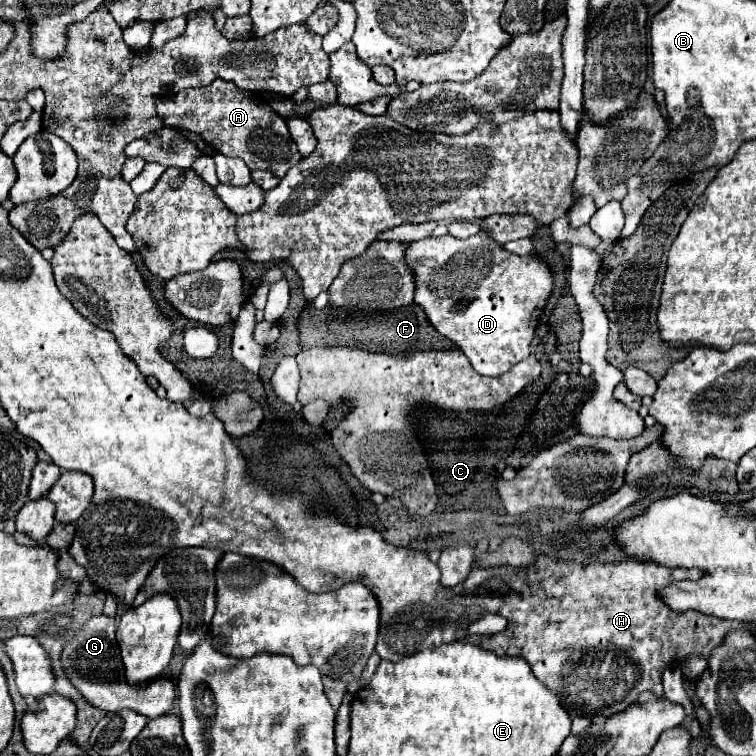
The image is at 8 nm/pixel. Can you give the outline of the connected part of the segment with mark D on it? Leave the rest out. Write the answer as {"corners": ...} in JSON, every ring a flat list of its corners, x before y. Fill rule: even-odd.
{"corners":[[476,233,468,239,456,239,452,235,444,237,426,237,410,243,406,261,416,275,416,297,414,301,424,307,430,323,446,339,454,341,460,351,470,359,472,367,488,377,496,377,512,369,524,357,530,355,530,341,544,313,544,305,552,291,552,271,546,263,536,257,520,257,508,253,504,247,496,245,488,233],[468,303,464,311,456,307]]}

